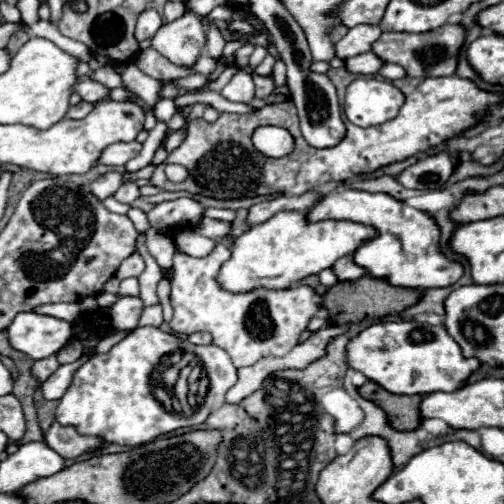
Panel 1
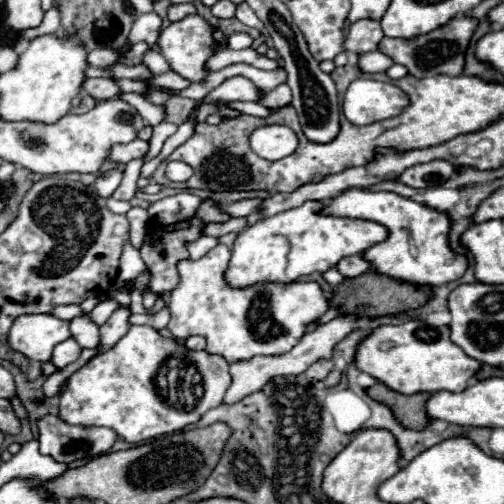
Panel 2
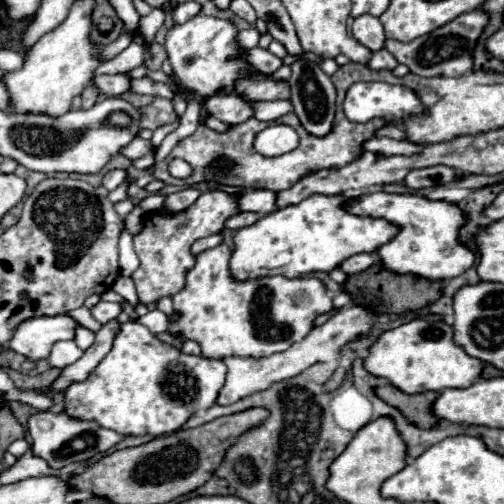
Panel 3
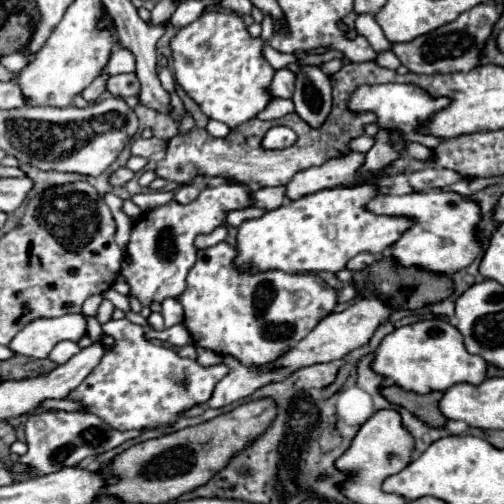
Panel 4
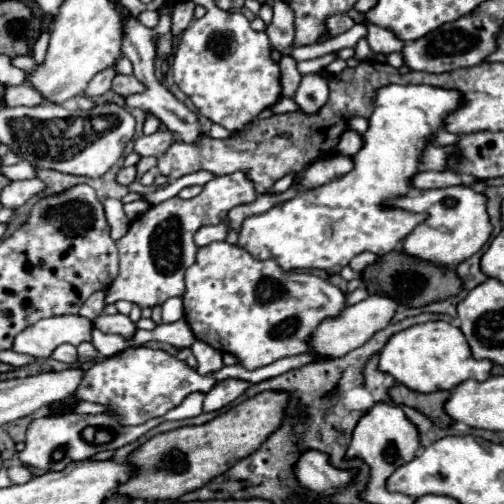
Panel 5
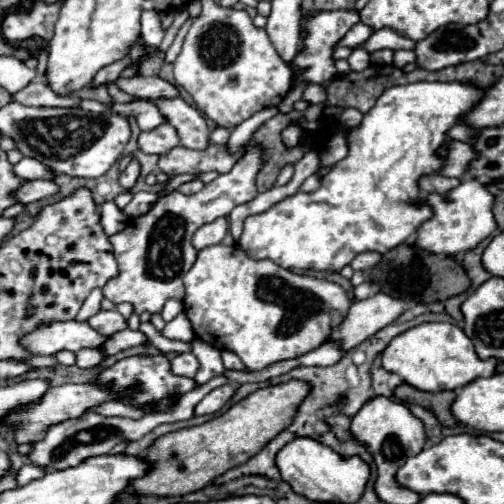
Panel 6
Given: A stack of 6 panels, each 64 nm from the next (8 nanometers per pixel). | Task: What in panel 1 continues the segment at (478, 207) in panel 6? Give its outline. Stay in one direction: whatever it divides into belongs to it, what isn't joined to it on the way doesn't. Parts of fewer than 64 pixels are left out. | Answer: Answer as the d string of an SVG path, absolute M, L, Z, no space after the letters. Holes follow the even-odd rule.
M342 190L342 192L330 192L324 196L320 204L310 208L308 220L352 220L360 224L370 224L378 230L378 236L370 242L362 244L354 252L356 264L366 268L368 274L376 278L388 278L394 286L404 288L440 288L454 284L462 274L464 266L460 262L454 262L446 258L446 254L440 250L440 226L436 220L426 214L424 210L412 208L402 200L392 198L390 194L372 194L362 190Z

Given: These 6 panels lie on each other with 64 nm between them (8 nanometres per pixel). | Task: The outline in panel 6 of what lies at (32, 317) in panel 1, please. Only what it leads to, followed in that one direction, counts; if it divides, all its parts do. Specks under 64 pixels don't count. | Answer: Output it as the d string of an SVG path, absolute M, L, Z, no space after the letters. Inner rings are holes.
M74 320L50 324L24 336L24 346L30 352L46 354L46 356L54 356L62 350L68 350L72 354L76 354L82 348L100 350L104 342L106 336L90 328L88 322L74 322Z

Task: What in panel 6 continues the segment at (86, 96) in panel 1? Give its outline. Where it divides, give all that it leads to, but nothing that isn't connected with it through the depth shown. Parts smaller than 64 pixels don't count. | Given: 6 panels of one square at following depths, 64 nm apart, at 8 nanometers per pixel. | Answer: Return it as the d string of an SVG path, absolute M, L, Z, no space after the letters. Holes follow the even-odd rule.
M134 76L134 78L118 78L116 80L118 88L128 92L130 96L136 98L178 98L178 88L170 84L168 80L162 78L144 78L144 76Z

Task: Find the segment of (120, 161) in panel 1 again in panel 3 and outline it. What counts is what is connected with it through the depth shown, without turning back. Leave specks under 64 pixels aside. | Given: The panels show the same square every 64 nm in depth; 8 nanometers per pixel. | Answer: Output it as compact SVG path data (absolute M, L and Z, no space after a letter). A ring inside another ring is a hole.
M136 136L128 146L122 148L122 154L124 154L126 158L130 158L130 160L136 160L136 158L142 158L142 156L154 152L154 150L156 150L156 148L152 146L150 140L144 140L144 138Z

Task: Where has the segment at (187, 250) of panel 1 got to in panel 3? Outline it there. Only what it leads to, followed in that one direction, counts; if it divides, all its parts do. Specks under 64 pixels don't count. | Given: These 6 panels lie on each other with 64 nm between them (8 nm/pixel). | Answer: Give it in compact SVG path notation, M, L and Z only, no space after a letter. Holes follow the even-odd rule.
M218 232L218 234L210 234L210 236L206 236L206 238L200 238L200 240L196 240L194 244L192 244L192 254L200 254L200 252L204 252L204 250L208 250L208 248L214 248L214 246L218 246L218 244L222 244L222 232Z

